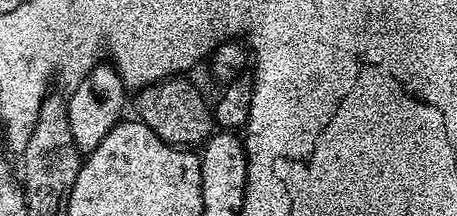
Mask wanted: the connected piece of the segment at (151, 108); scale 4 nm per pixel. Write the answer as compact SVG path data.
M173 77L135 92L139 122L145 123L156 136L172 147L196 149L208 142L214 134L214 111L204 104L204 95L188 80Z

